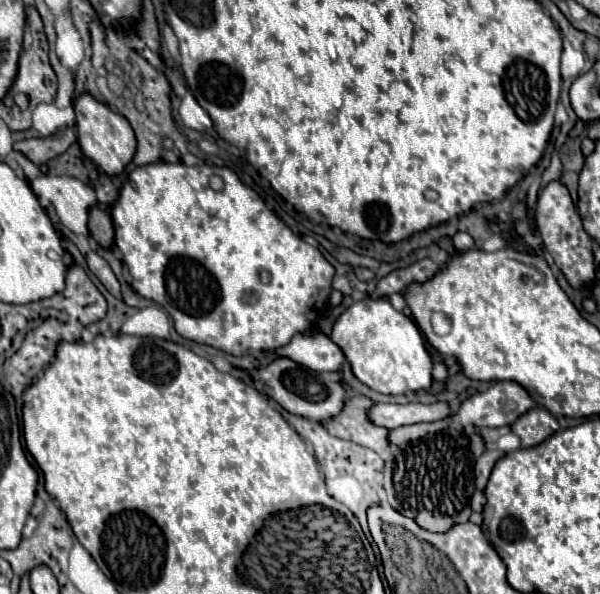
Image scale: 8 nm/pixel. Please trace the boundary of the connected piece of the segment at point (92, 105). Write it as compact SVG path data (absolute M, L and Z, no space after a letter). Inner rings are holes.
M80 93L74 101L74 113L76 113L76 131L78 131L78 143L86 157L90 157L96 167L108 175L118 175L124 171L124 167L132 161L134 149L136 149L136 137L134 131L124 115L118 111L112 111L106 103L98 101L92 93Z

